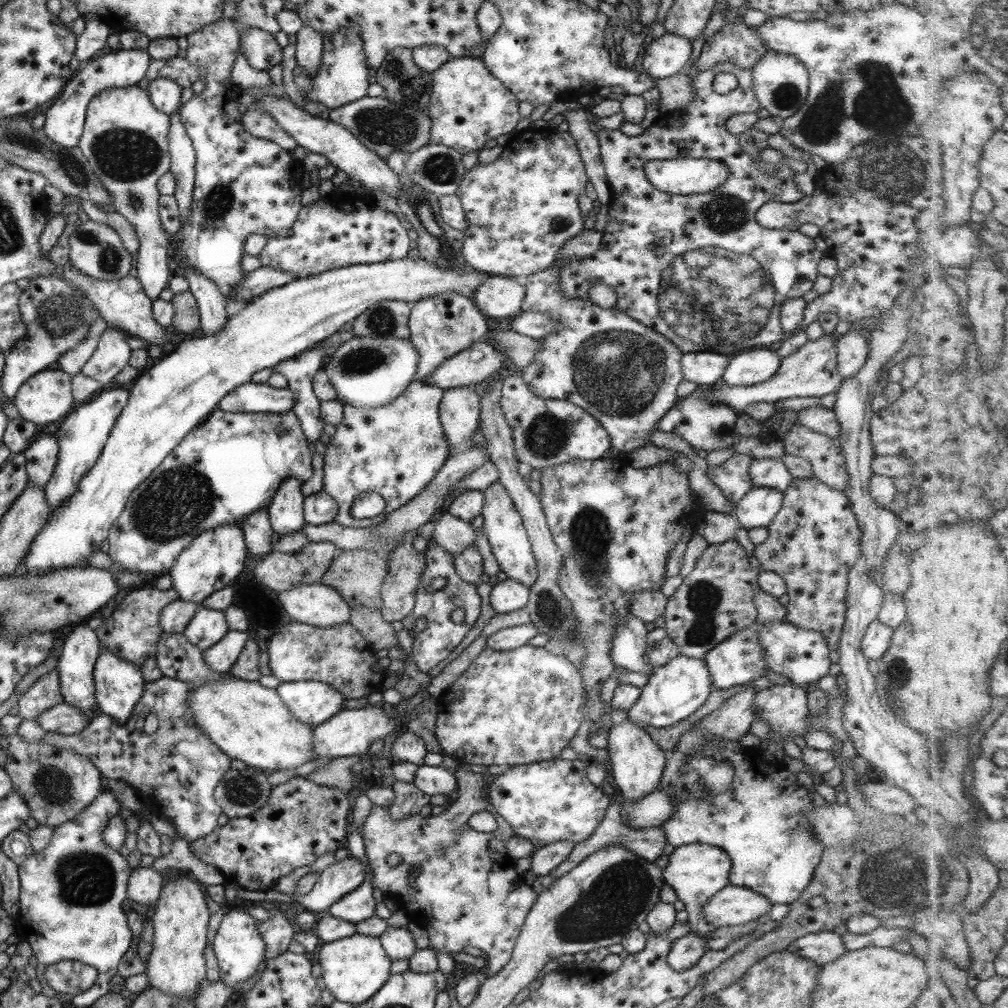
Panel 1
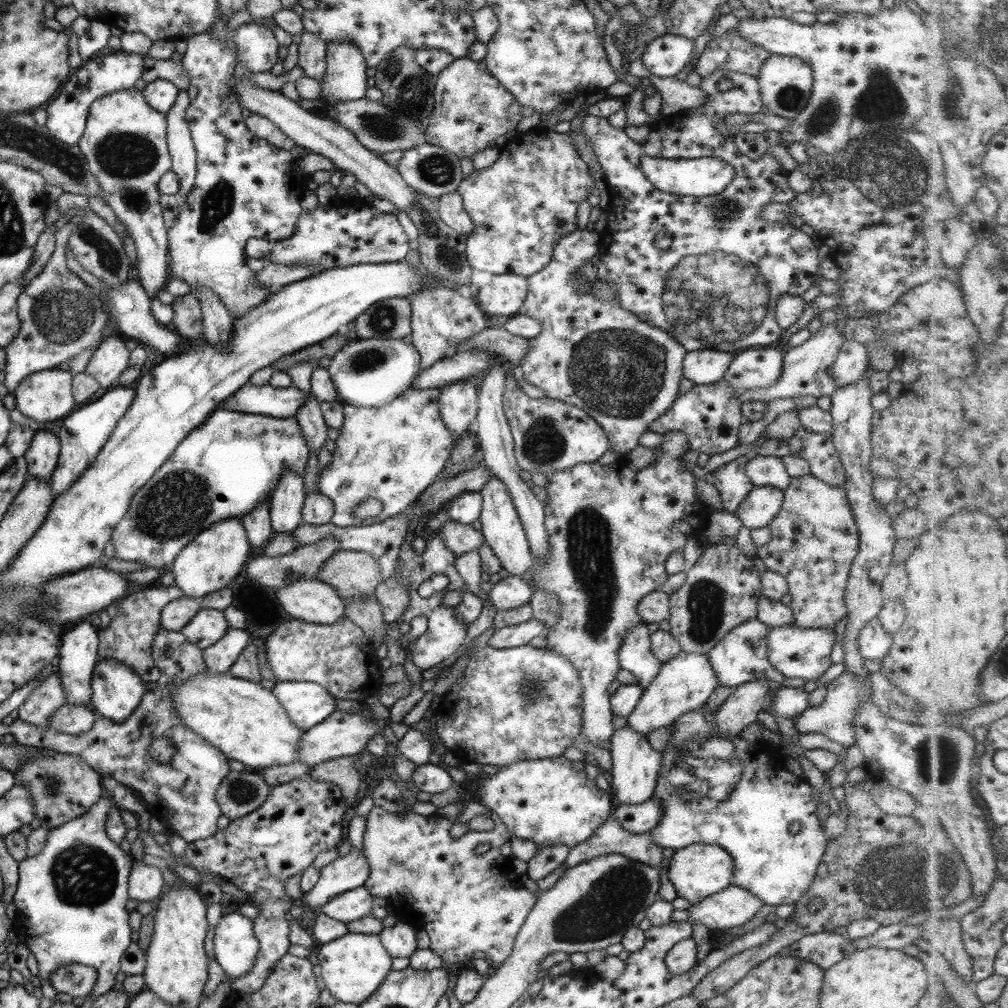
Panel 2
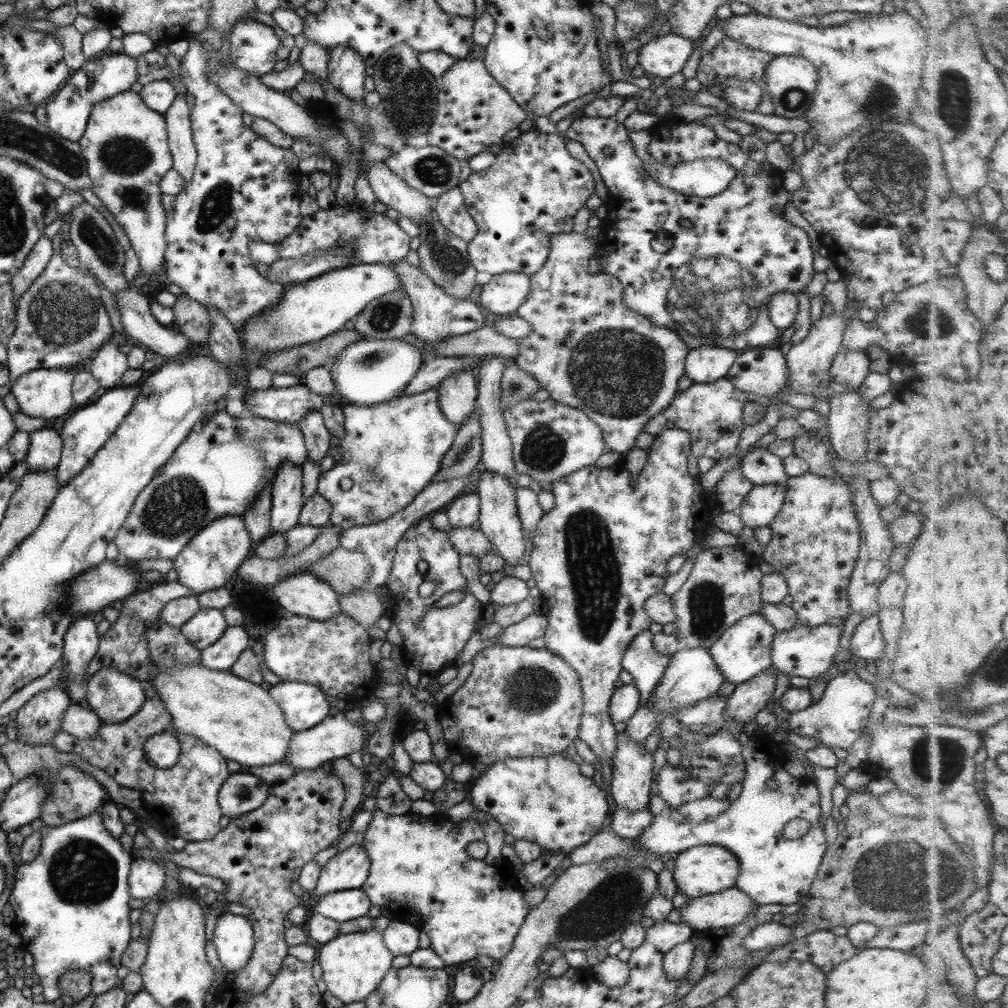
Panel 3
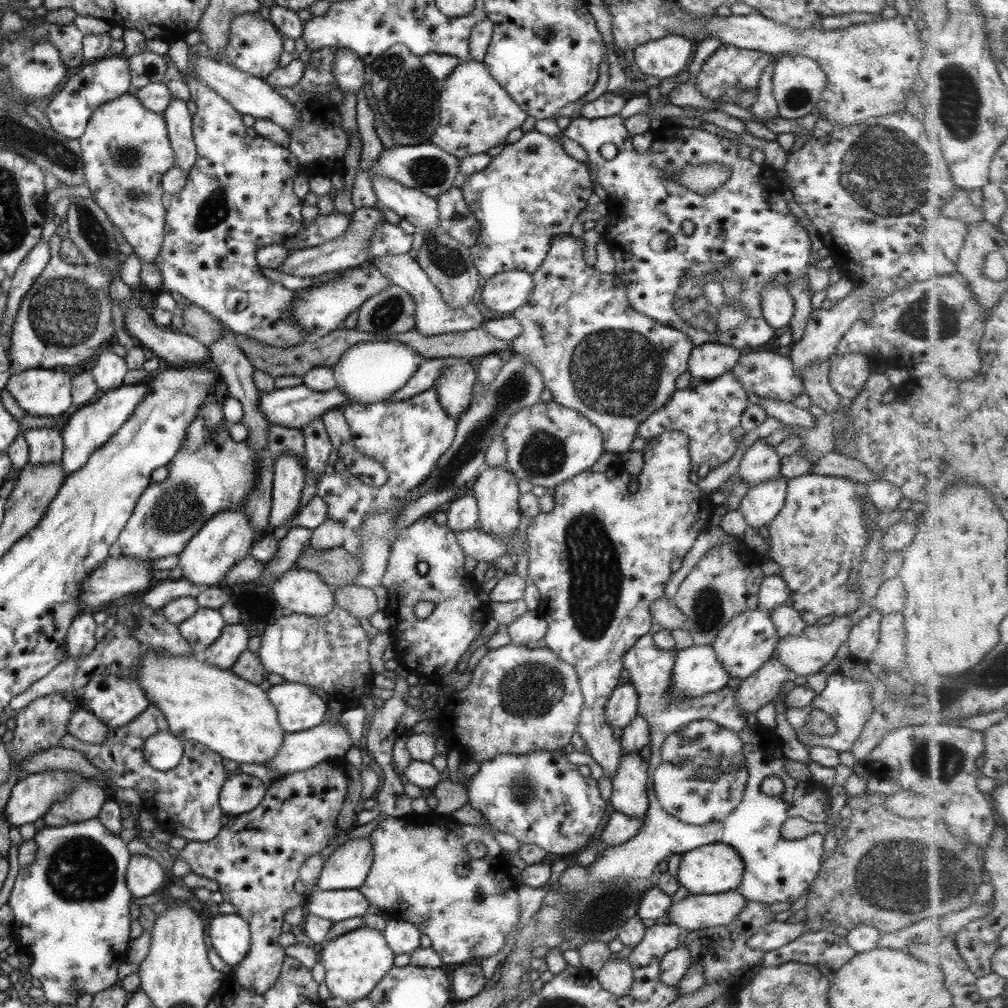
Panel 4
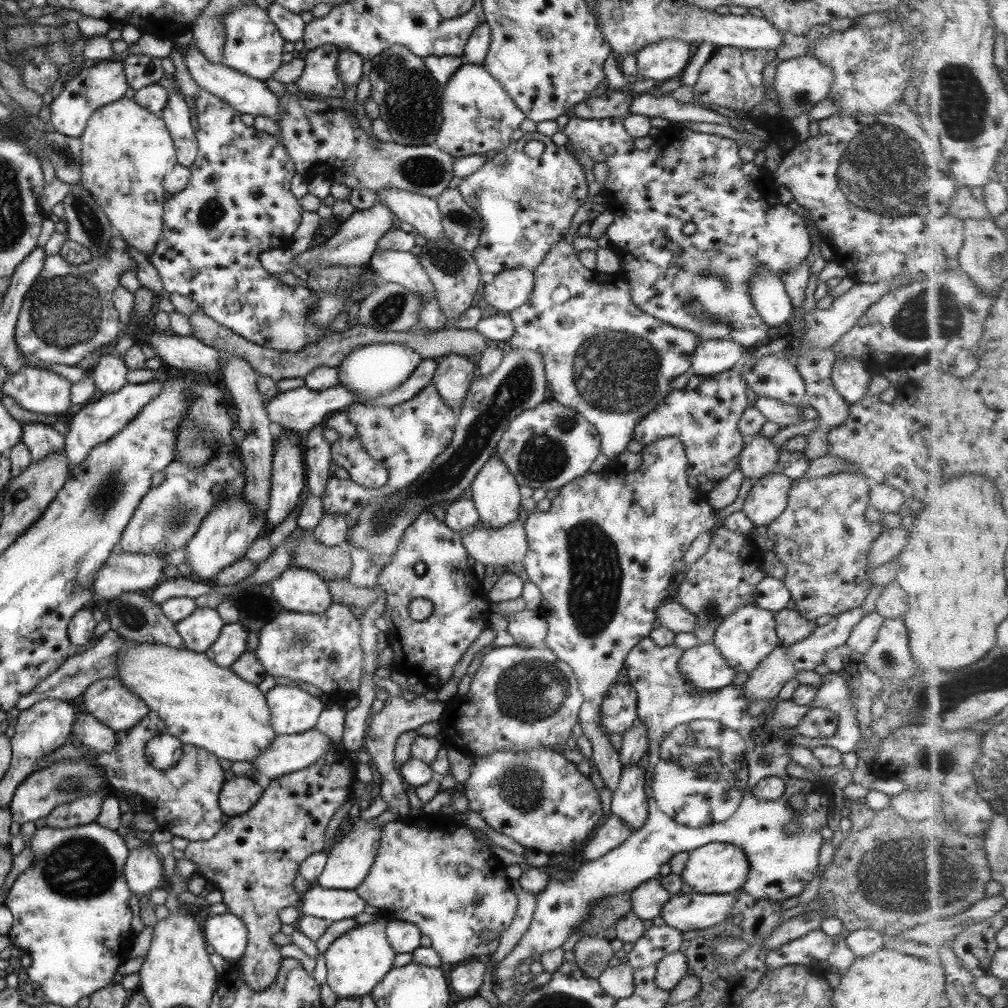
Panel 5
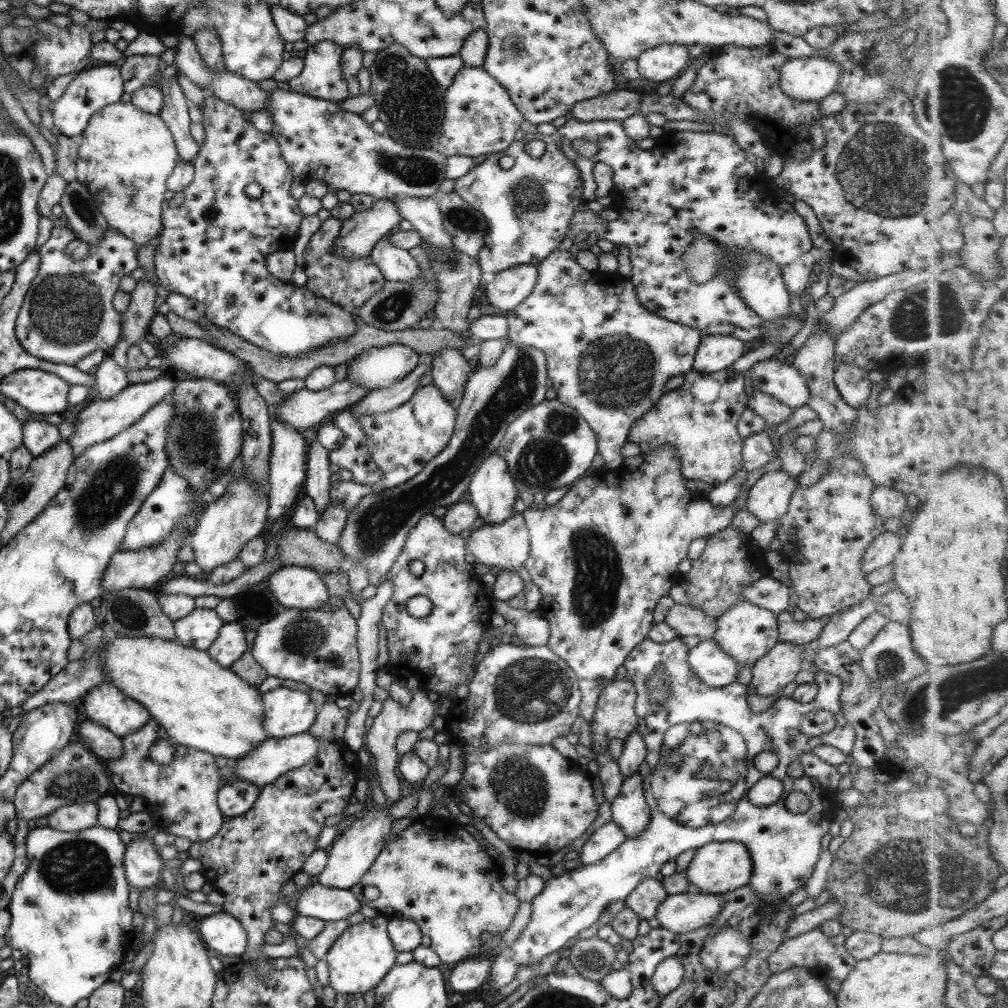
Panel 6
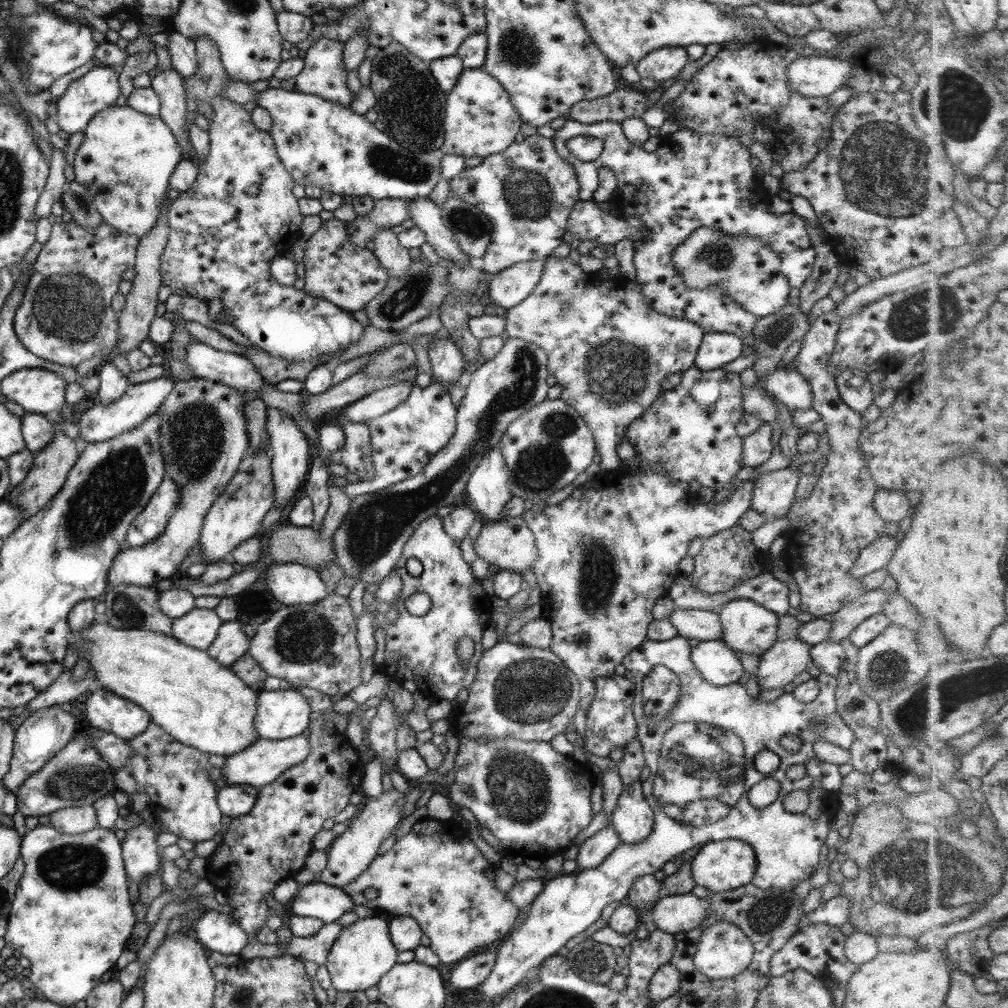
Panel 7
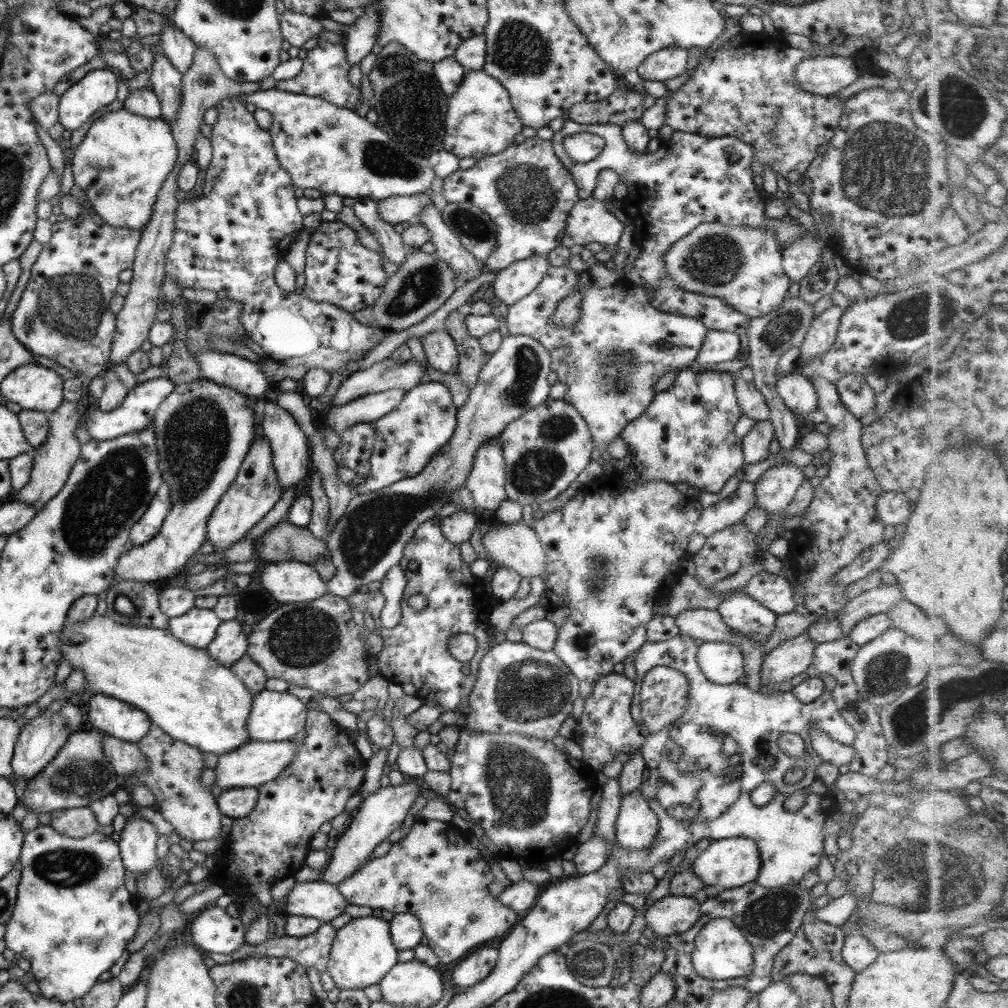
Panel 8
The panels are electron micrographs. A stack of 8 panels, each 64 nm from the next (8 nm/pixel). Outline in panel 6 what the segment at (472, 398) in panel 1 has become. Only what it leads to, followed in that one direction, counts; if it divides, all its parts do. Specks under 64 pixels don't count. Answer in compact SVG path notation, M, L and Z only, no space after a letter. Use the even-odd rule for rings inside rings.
M443 348L431 354L429 366L433 386L449 401L462 392L463 384L474 370L455 348Z

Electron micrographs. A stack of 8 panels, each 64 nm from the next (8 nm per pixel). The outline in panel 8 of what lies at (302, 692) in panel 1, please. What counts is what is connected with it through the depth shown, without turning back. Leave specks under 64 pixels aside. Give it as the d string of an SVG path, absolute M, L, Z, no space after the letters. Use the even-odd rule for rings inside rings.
M263 689L252 695L251 710L245 720L248 741L289 741L305 724L307 708L286 692Z

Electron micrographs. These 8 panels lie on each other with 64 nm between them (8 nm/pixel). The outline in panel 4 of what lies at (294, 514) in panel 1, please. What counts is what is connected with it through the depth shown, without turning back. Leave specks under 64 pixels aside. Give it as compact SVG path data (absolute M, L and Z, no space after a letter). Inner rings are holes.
M284 453L273 460L272 492L268 526L272 530L290 524L299 508L304 484L303 463Z

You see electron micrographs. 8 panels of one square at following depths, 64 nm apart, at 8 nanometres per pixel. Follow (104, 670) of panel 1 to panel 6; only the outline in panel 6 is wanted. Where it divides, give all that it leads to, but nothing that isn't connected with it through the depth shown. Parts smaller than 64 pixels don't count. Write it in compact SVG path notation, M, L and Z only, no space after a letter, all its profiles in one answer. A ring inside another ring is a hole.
M103 681L92 686L83 698L85 716L93 723L107 729L114 736L122 738L131 732L137 732L150 719L150 714L139 702L123 695L113 683Z

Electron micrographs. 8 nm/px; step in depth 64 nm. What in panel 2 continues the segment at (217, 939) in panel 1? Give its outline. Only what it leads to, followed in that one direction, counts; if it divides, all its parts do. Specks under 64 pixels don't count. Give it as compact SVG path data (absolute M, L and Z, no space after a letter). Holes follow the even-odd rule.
M233 911L221 915L214 927L213 956L228 982L243 977L255 963L258 952L252 920Z

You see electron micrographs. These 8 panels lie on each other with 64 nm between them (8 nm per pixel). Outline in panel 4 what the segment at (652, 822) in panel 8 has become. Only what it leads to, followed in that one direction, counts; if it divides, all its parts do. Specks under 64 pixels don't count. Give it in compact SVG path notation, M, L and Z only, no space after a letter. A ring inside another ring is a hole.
M635 751L620 753L619 767L613 777L610 811L644 819L647 810L647 762Z

